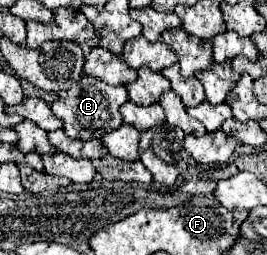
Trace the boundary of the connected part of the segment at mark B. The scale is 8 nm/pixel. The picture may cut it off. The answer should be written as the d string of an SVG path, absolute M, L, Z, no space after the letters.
M83 76L67 90L65 98L59 98L51 104L51 112L65 122L63 130L69 138L81 138L81 140L103 138L105 134L113 132L115 128L119 128L123 124L123 118L119 114L119 106L127 100L129 100L129 94L123 84L111 86L111 84L105 84L97 78Z

